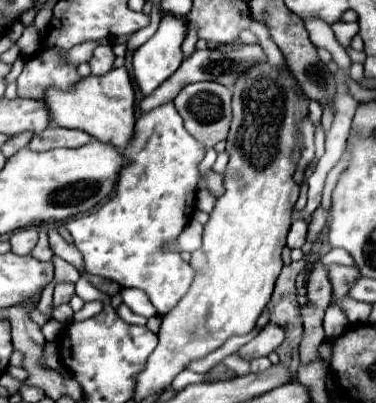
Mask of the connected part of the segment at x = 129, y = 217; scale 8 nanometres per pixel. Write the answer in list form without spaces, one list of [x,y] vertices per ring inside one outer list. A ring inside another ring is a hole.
[[[170,102],[160,108],[154,108],[148,114],[138,116],[134,134],[122,154],[124,154],[126,166],[120,170],[114,196],[108,202],[103,202],[100,208],[93,208],[68,220],[64,226],[72,234],[74,246],[80,250],[84,258],[86,272],[114,280],[122,288],[144,290],[150,302],[154,304],[154,308],[158,310],[158,314],[164,316],[178,304],[178,300],[188,292],[188,286],[192,284],[194,270],[190,268],[188,262],[182,260],[178,252],[168,250],[166,244],[174,242],[180,236],[180,232],[184,230],[184,226],[188,224],[194,212],[196,184],[198,184],[196,166],[204,158],[206,150],[186,132],[180,114]]]

